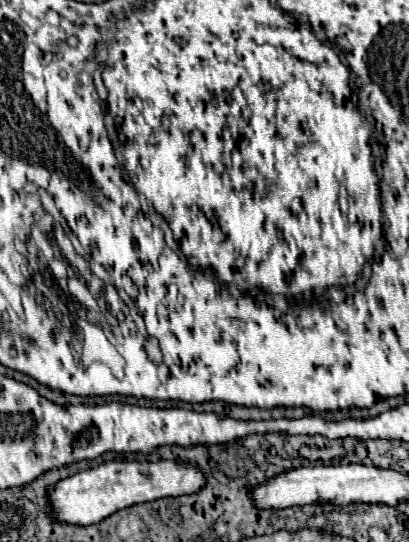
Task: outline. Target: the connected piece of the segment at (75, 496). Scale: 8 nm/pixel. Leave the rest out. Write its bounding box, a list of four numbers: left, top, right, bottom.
[49,460,205,526]

